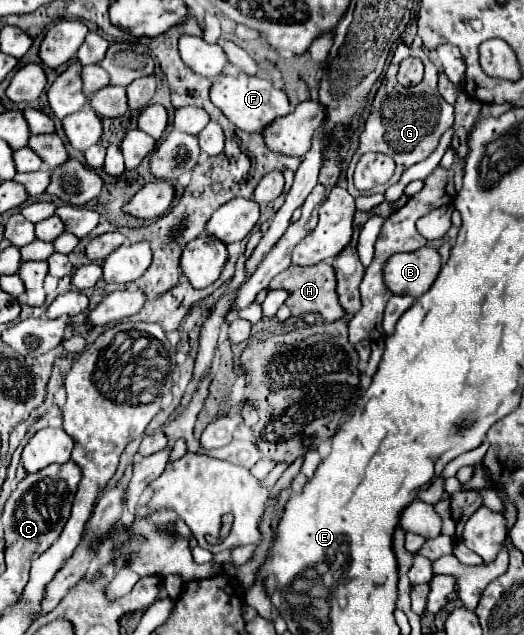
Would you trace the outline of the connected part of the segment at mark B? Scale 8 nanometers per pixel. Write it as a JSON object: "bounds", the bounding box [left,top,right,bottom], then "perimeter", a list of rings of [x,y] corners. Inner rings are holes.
{"bounds":[384,246,440,296],"perimeter":[[[424,246],[414,252],[398,252],[384,264],[384,284],[392,294],[422,296],[440,272],[440,256]]]}

